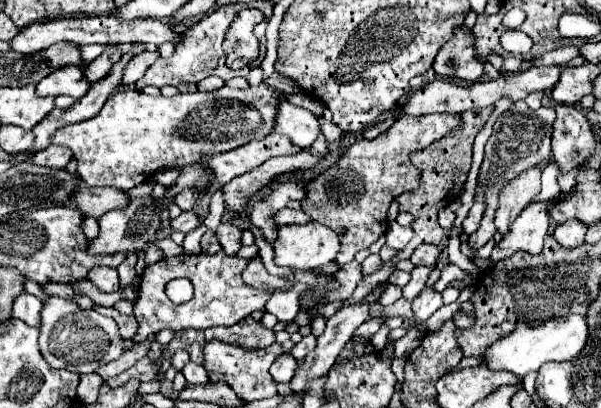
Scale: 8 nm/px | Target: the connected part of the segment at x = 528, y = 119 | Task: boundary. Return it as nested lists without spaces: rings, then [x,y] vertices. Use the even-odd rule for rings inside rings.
[[[524,100],[514,102],[506,112],[502,112],[494,124],[494,132],[490,140],[486,142],[486,154],[482,162],[482,176],[478,176],[480,186],[484,186],[484,202],[486,202],[486,216],[480,222],[480,228],[470,234],[470,246],[482,248],[490,238],[496,234],[494,226],[494,212],[498,204],[498,188],[506,184],[506,180],[512,180],[512,176],[518,176],[518,172],[524,172],[526,168],[532,168],[534,164],[548,162],[552,156],[550,152],[550,132],[554,124],[554,108],[538,108],[530,110]]]

